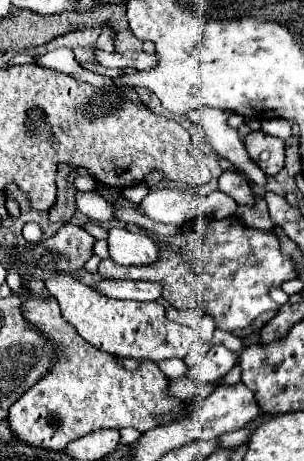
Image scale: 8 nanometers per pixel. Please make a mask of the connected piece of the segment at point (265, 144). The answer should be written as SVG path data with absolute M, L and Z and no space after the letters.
M252 131L244 139L244 147L250 159L256 161L264 173L276 175L284 167L284 141L282 139L266 135L264 131Z

